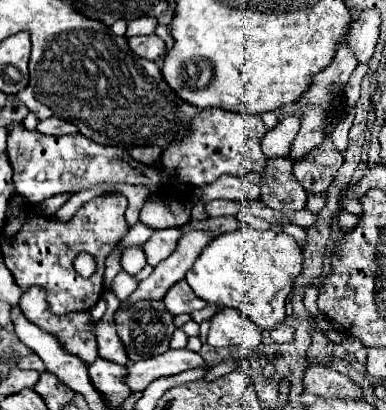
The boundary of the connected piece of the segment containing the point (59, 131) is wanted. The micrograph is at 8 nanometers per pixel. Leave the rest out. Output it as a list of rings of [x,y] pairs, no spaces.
[[[49,118],[49,120],[39,122],[37,130],[41,134],[49,134],[49,136],[63,136],[63,134],[75,134],[77,126],[61,120],[61,118]]]

